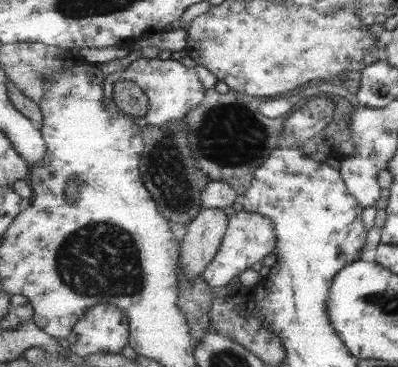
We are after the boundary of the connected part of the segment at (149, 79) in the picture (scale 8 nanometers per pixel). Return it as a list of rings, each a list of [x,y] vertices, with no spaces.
[[[141,57],[131,62],[124,70],[114,72],[106,76],[104,83],[105,106],[111,114],[119,112],[119,107],[113,101],[115,83],[121,80],[134,81],[143,89],[149,98],[149,112],[145,117],[135,117],[135,124],[145,127],[163,127],[168,123],[181,123],[193,109],[203,103],[207,96],[208,89],[201,81],[200,74],[194,68],[185,67],[181,61],[175,59],[159,59]]]

